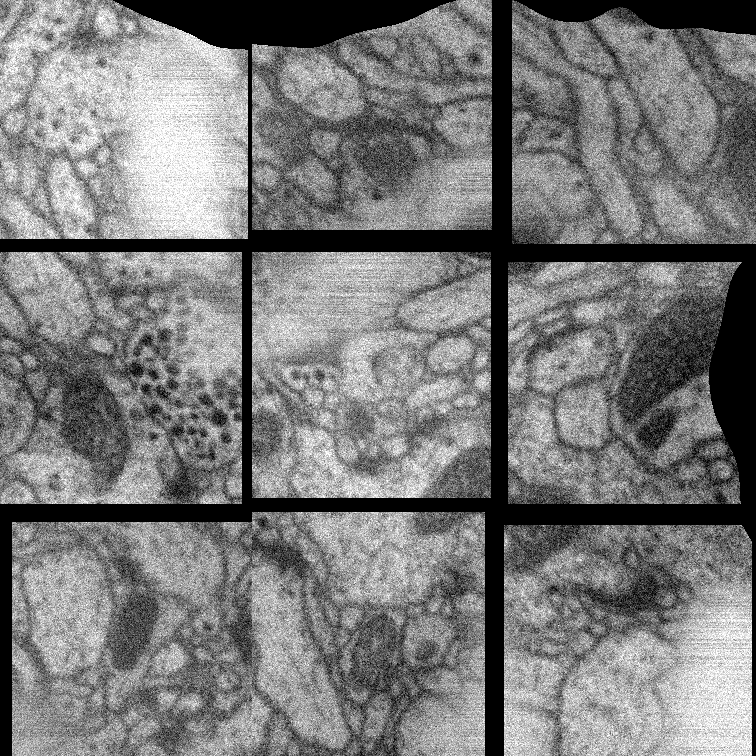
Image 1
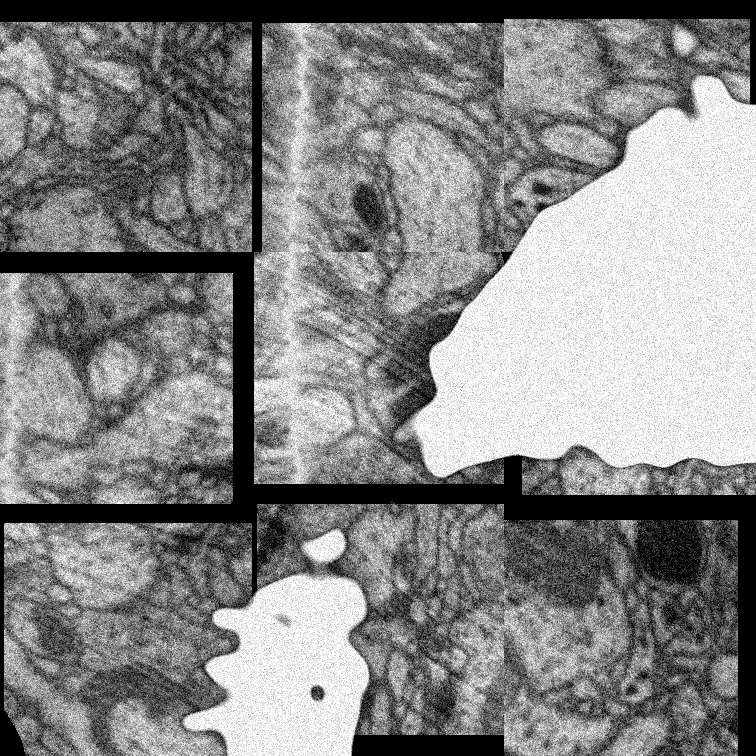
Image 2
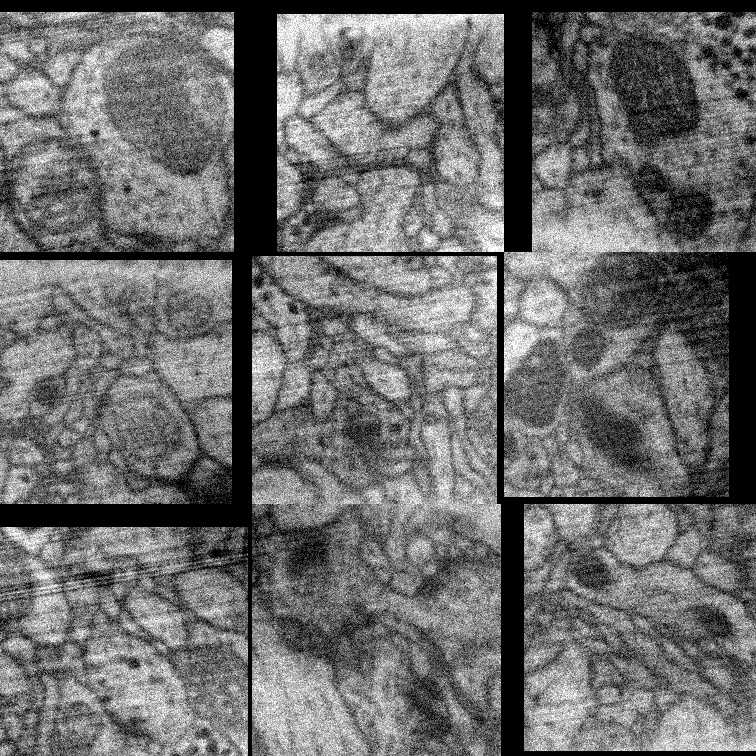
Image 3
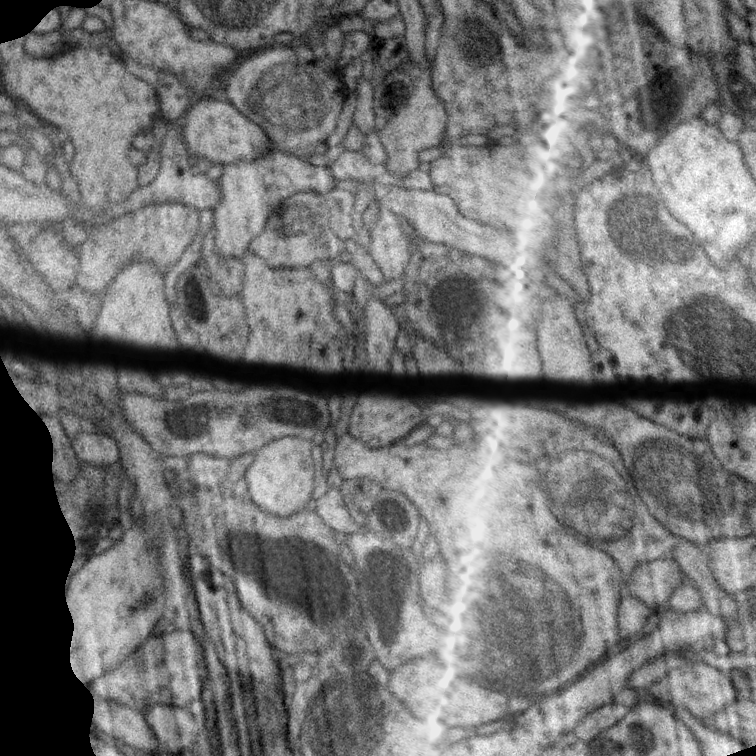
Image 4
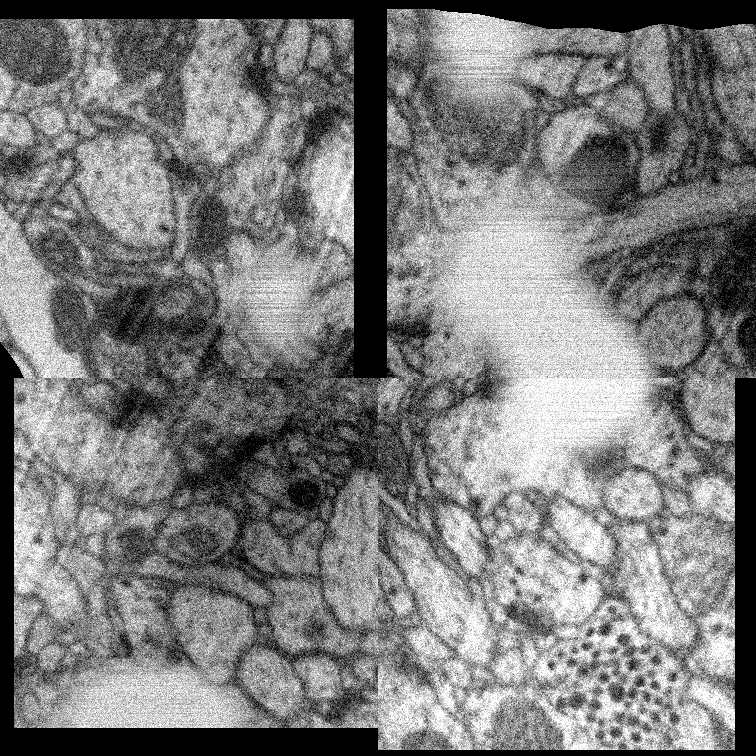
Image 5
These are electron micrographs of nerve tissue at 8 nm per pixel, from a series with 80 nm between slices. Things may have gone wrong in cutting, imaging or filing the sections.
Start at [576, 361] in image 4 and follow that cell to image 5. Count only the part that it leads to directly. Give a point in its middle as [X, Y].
[291, 49]

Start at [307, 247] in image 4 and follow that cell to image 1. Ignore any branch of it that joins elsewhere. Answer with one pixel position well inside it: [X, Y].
[424, 642]

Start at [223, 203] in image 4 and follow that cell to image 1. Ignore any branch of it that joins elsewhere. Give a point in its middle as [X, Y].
[429, 744]

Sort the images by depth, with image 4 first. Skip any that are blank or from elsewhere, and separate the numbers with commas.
4, 3, 2, 5, 1

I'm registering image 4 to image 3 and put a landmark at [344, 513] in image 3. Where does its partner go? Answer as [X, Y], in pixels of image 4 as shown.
[642, 148]

